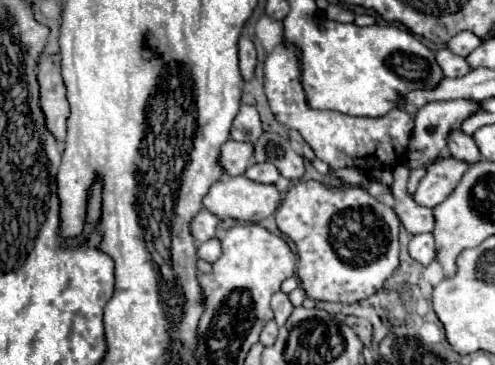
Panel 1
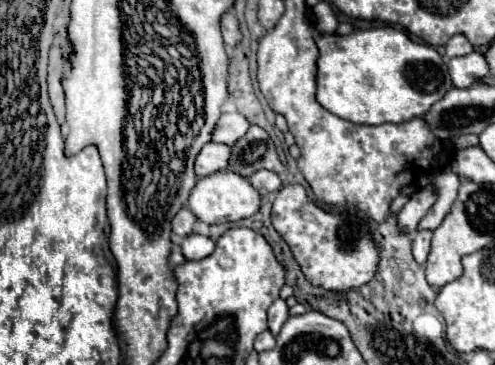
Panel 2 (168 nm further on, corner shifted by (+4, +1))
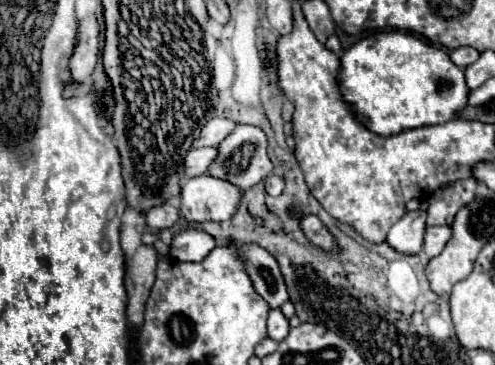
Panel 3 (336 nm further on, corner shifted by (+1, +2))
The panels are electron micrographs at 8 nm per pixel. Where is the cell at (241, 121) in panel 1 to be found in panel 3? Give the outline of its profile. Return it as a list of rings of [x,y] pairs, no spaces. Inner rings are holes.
[[[211,118],[211,122],[207,122],[203,126],[203,130],[199,132],[199,138],[191,144],[191,148],[201,148],[201,146],[219,146],[221,140],[231,134],[231,130],[235,128],[235,122],[227,120],[227,118]]]

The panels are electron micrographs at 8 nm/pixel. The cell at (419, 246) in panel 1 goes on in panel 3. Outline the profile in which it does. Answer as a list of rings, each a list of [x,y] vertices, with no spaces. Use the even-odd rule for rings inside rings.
[[[429,226],[425,230],[425,244],[423,244],[425,254],[429,258],[435,258],[445,248],[449,238],[451,238],[451,228],[449,226]]]

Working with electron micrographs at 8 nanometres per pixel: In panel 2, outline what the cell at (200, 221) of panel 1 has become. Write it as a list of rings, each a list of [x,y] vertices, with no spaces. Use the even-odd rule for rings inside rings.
[[[182,207],[176,217],[172,219],[172,235],[171,241],[175,245],[180,245],[184,237],[188,237],[190,233],[194,233],[194,223],[196,223],[196,215],[192,215],[192,211],[188,207]]]

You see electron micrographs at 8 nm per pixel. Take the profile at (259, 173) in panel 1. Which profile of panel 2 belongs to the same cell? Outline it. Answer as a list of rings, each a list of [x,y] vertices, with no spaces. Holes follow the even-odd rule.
[[[256,171],[250,177],[250,183],[260,191],[278,191],[282,187],[280,177],[276,173],[272,173],[272,171]]]

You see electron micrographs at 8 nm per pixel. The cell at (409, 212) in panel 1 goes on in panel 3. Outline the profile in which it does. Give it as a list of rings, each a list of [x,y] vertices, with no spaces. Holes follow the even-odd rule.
[[[473,178],[459,180],[455,186],[447,186],[437,190],[427,198],[427,226],[451,224],[459,208],[473,202],[477,190],[477,182]]]

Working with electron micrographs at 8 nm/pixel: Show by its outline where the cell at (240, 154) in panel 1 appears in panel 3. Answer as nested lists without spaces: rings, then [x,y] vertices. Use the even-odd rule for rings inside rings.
[[[195,148],[187,152],[187,158],[183,162],[185,176],[201,176],[207,172],[209,164],[215,160],[217,150],[215,148]]]

